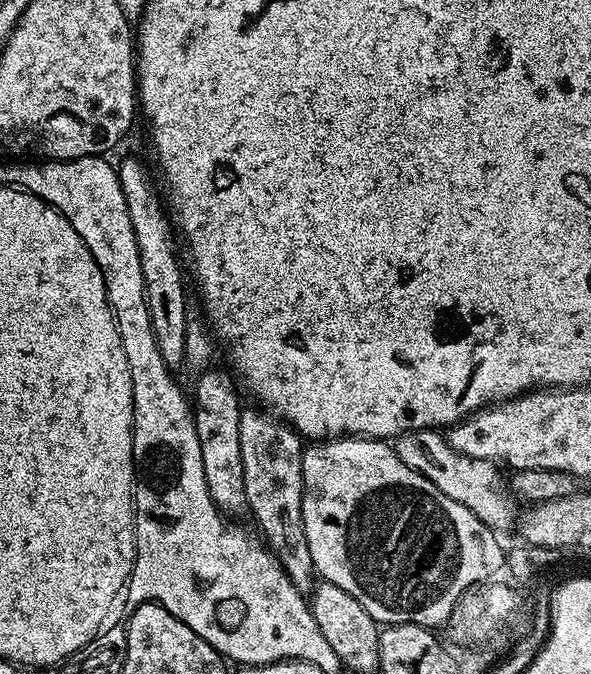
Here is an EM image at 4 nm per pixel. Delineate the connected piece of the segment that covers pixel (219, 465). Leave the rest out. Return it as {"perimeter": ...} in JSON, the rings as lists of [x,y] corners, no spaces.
{"perimeter":[[[211,366],[201,374],[194,387],[196,409],[190,412],[196,424],[198,446],[202,446],[202,466],[206,474],[206,488],[214,498],[217,508],[225,514],[244,512],[246,502],[246,478],[242,478],[242,442],[238,438],[242,403],[236,393],[236,384],[217,366]]]}

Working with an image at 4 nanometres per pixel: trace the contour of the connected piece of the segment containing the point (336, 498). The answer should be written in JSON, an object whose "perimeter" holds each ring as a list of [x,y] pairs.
{"perimeter":[[[338,436],[329,438],[319,442],[312,442],[305,447],[304,457],[302,458],[302,478],[304,479],[304,493],[302,494],[302,522],[306,526],[306,542],[310,542],[310,558],[316,567],[315,575],[320,580],[329,580],[334,582],[334,586],[338,586],[342,590],[346,590],[346,594],[350,594],[350,598],[358,598],[358,602],[362,602],[362,610],[366,610],[366,614],[370,614],[370,618],[374,618],[377,625],[387,626],[394,624],[412,623],[420,627],[431,630],[438,629],[439,624],[444,624],[453,619],[452,611],[455,604],[462,594],[468,588],[474,588],[476,583],[484,580],[484,576],[492,576],[493,578],[500,574],[500,559],[506,555],[506,548],[496,541],[497,533],[493,529],[488,528],[480,519],[470,510],[466,510],[466,506],[462,506],[462,502],[454,502],[454,498],[446,498],[446,494],[442,494],[442,490],[438,490],[438,486],[434,486],[434,482],[430,482],[422,474],[418,474],[418,470],[410,470],[410,466],[406,466],[406,462],[402,462],[402,458],[398,458],[395,447],[386,440],[371,440],[369,436]]]}

